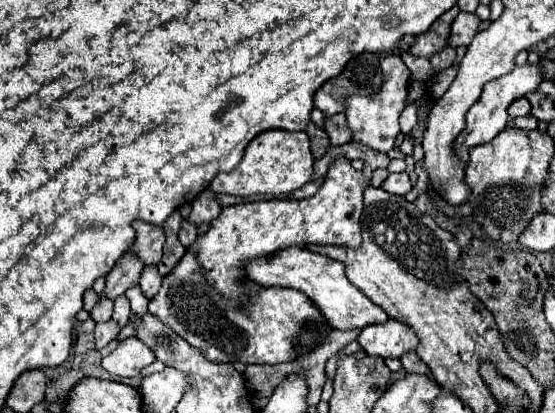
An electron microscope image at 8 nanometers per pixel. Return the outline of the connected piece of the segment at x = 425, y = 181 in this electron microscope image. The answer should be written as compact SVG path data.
M422 160L416 162L415 172L418 175L417 188L419 190L419 194L422 192L427 192L428 187L429 187L429 177L428 177L428 174L423 167Z

